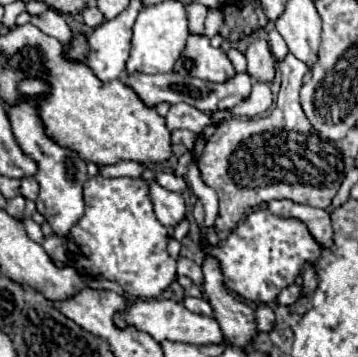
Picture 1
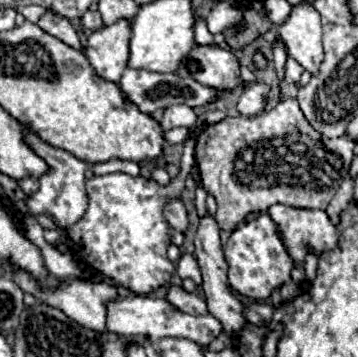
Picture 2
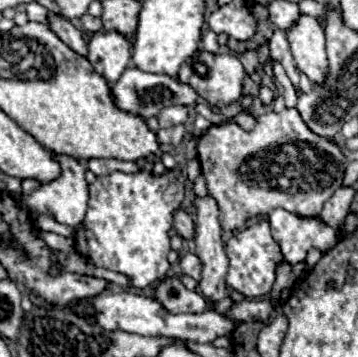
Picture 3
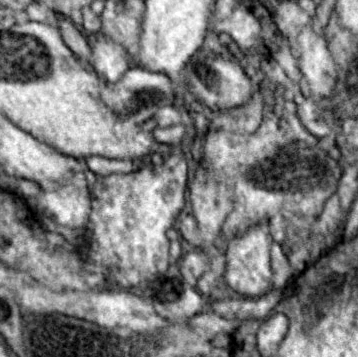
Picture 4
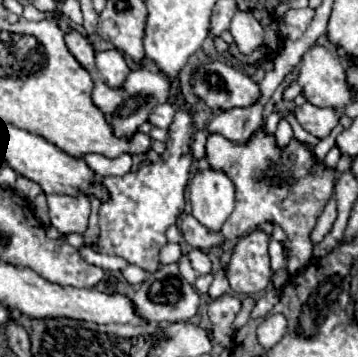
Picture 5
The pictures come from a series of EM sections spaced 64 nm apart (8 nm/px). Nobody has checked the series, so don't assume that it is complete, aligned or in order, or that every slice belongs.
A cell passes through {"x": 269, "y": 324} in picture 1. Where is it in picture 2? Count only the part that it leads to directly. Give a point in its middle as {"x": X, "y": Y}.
{"x": 259, "y": 315}

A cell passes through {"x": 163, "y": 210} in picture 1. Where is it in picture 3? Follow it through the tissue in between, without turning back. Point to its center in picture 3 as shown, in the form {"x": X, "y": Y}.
{"x": 184, "y": 226}

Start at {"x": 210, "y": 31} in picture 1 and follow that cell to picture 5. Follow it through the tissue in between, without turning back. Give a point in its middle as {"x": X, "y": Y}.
{"x": 248, "y": 32}

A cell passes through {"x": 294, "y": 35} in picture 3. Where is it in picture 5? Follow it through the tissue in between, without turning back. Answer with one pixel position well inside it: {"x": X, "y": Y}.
{"x": 322, "y": 80}

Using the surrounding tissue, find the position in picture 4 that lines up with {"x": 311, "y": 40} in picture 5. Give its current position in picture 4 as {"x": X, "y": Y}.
{"x": 311, "y": 40}

